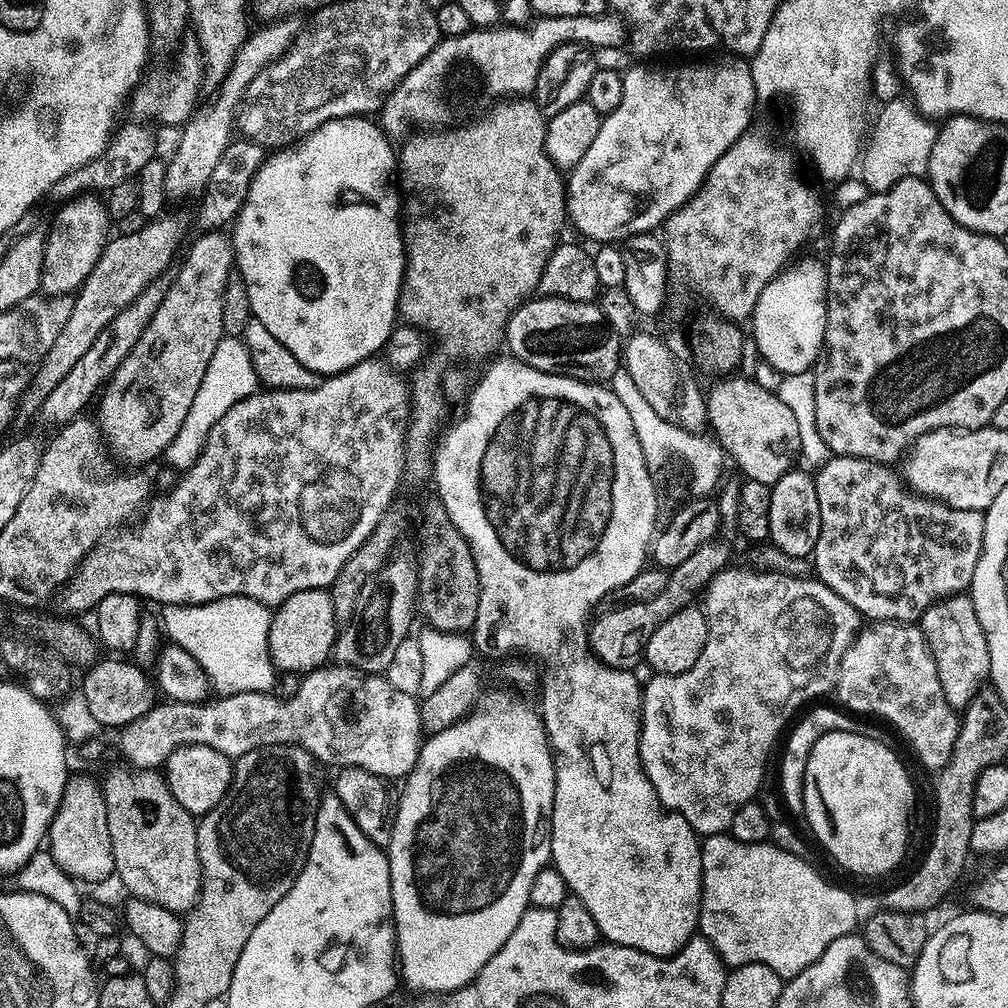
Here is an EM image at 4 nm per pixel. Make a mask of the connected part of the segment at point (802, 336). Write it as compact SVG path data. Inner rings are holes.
M808 262L802 264L790 272L781 271L762 290L762 294L756 303L756 310L750 317L752 332L757 353L762 354L762 359L770 362L770 366L779 368L783 375L789 376L798 370L808 370L813 367L814 354L819 353L822 347L822 330L826 326L827 303L822 302L822 290L828 287L828 273L823 263L814 264Z

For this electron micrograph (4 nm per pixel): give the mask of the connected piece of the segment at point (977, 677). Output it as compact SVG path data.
M957 594L937 600L920 615L918 627L923 630L928 640L928 651L936 660L938 678L942 682L946 700L952 708L962 710L970 698L985 687L990 676L990 650L971 595Z

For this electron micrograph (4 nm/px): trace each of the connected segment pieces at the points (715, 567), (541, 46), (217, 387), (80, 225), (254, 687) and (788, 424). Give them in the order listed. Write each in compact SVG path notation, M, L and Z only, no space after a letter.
M713 538L702 542L702 546L698 546L698 550L690 554L690 558L686 558L686 562L671 569L668 573L669 582L666 583L666 590L658 597L636 603L624 602L621 608L612 608L591 621L588 628L588 646L601 665L609 669L612 667L632 670L636 663L641 663L650 634L654 634L657 626L666 618L670 618L670 614L676 614L678 610L689 607L693 603L692 592L703 593L708 583L720 571L729 567L731 560L728 559L732 556L732 548L726 541L720 539Z
M614 14L537 15L535 19L523 26L480 26L461 36L443 37L434 50L402 78L400 85L384 97L378 112L378 124L384 136L400 142L412 136L414 130L444 130L449 125L475 121L497 102L531 97L536 90L538 70L542 70L544 59L558 46L582 44L593 50L620 48L626 40L626 26Z
M241 337L220 339L217 349L214 350L213 357L210 358L210 363L206 368L205 377L202 378L202 383L198 386L193 405L190 406L189 413L186 414L182 429L179 430L178 436L168 448L167 460L178 464L179 471L182 472L196 464L197 458L201 456L204 449L206 438L209 437L210 430L213 429L218 420L238 401L252 396L259 389L259 386L257 372L254 370L249 350L243 344L243 339Z
M81 194L59 207L60 213L53 218L52 229L44 236L40 292L48 298L68 298L79 292L110 239L110 217L105 201L99 195Z
M227 596L209 604L174 604L165 607L162 612L162 628L167 639L182 646L182 650L186 650L195 658L209 685L222 696L239 692L272 692L277 687L278 672L268 653L271 621L272 612L269 605L260 604L245 596Z
M732 374L727 378L715 381L712 389L707 389L706 405L708 408L708 424L713 428L714 436L729 457L736 459L736 464L745 473L747 479L754 482L766 482L769 486L778 482L782 474L793 471L792 455L798 452L798 430L794 422L794 414L790 414L786 404L775 392L762 390L751 378L743 380L740 374Z

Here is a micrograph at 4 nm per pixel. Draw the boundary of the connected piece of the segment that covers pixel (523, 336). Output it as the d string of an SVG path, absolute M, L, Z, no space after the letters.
M557 296L529 298L508 319L508 348L521 365L536 368L541 374L569 376L574 382L608 382L622 368L622 340L606 322L599 303L574 302Z

